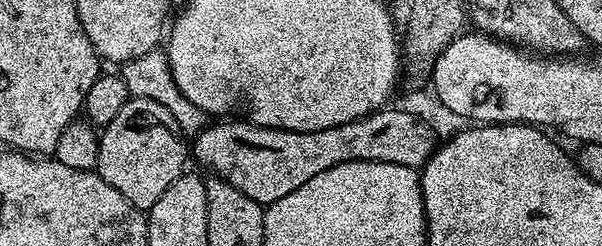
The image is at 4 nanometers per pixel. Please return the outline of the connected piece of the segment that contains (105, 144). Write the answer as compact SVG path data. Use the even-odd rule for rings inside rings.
M130 98L121 108L121 113L109 121L107 127L102 128L99 135L99 162L97 173L125 201L129 201L138 211L144 213L151 210L151 206L177 181L179 175L184 174L183 167L189 163L189 147L183 144L185 134L178 127L173 114L157 101Z

